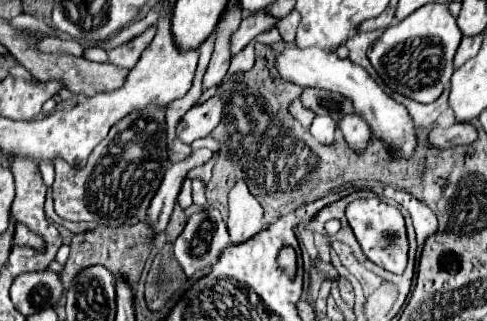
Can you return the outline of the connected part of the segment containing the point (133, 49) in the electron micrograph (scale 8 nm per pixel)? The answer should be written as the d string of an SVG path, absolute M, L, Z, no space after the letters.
M149 27L145 33L131 39L129 43L111 49L109 51L109 63L117 65L117 67L123 67L123 69L131 69L139 61L139 55L151 43L153 37L155 37L155 27Z

